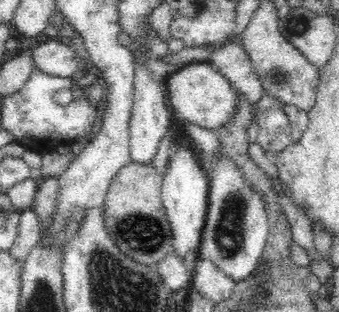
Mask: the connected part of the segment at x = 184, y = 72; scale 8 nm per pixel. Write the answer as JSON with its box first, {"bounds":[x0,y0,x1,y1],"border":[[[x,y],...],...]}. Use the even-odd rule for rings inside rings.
{"bounds":[164,61,238,131],"border":[[[208,61],[191,62],[185,67],[177,68],[164,81],[173,119],[185,119],[204,129],[217,131],[218,127],[228,125],[236,113],[238,92]]]}

